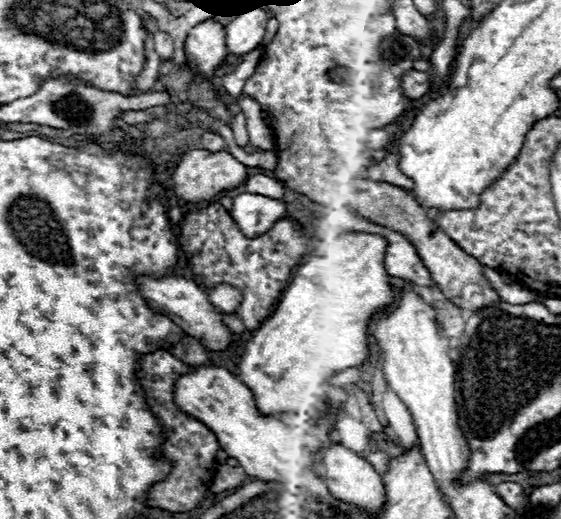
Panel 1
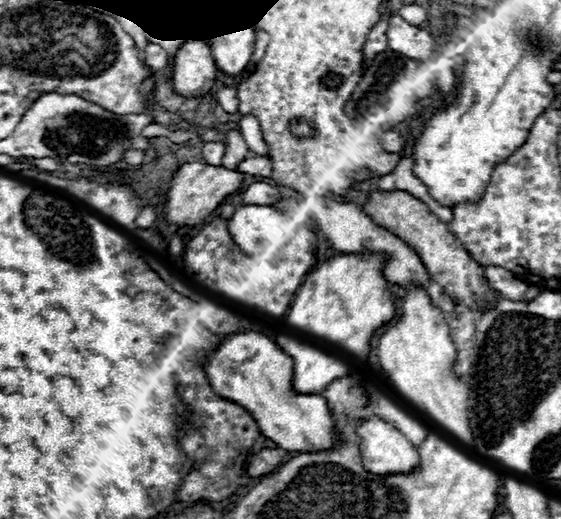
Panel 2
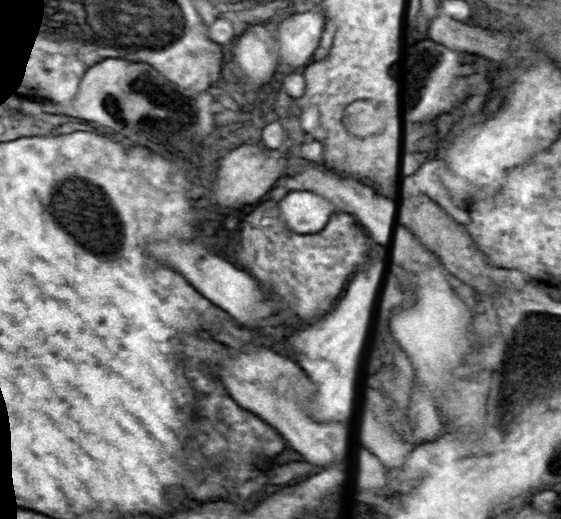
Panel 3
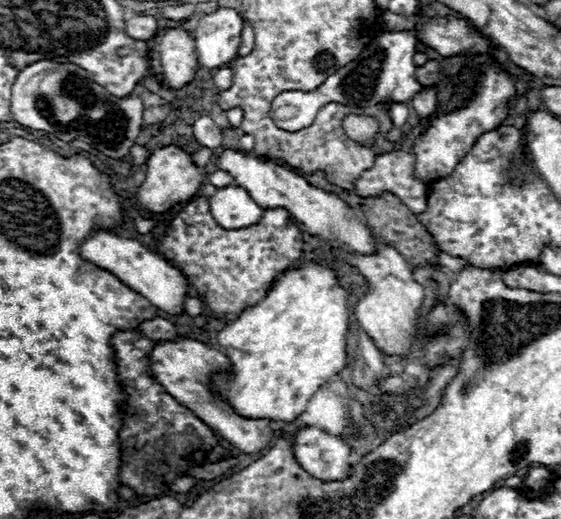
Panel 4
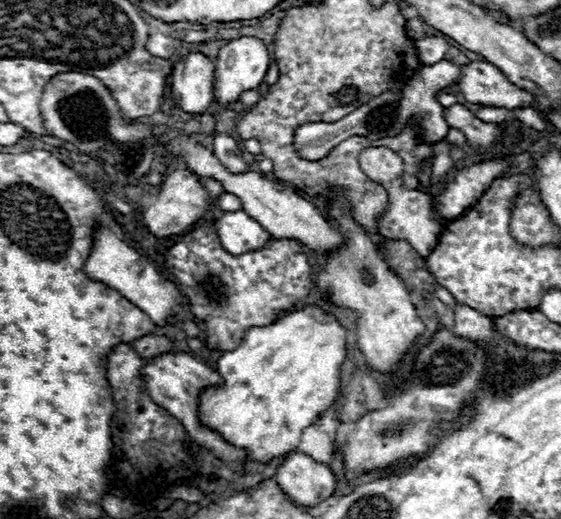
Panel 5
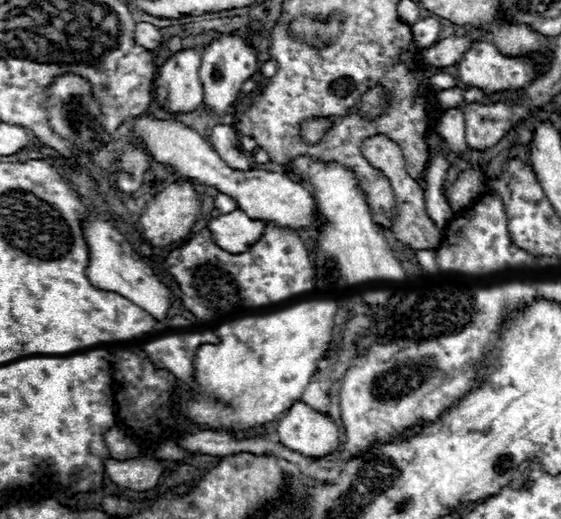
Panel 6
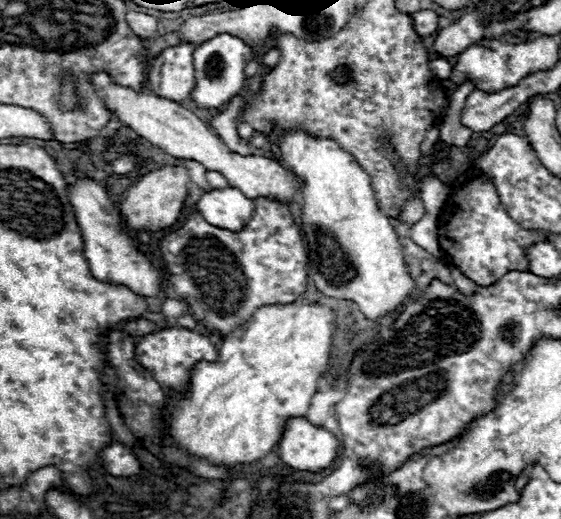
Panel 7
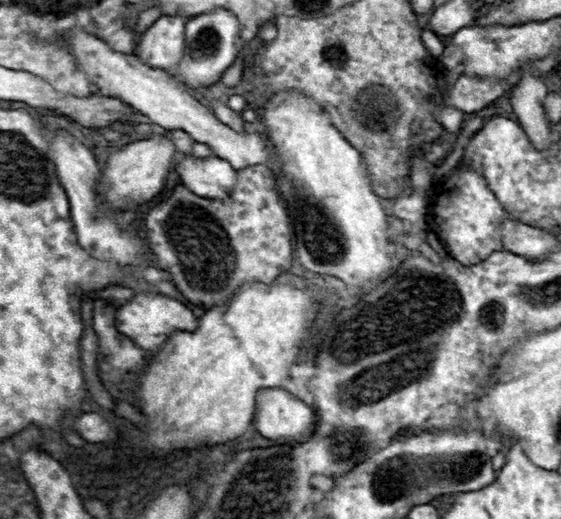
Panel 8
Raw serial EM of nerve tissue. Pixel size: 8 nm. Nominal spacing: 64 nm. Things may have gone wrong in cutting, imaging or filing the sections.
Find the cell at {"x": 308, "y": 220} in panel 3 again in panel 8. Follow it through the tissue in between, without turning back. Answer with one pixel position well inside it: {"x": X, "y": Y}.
{"x": 209, "y": 177}

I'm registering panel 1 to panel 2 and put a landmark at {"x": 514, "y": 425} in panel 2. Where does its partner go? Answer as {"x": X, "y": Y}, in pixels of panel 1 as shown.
{"x": 497, "y": 417}

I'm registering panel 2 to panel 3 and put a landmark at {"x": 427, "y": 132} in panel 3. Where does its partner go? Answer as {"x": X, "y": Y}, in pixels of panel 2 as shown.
{"x": 402, "y": 132}

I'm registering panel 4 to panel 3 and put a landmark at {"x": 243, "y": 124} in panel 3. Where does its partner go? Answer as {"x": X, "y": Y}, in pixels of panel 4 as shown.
{"x": 171, "y": 120}

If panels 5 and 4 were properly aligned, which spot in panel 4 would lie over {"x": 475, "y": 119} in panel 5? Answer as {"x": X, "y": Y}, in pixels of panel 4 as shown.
{"x": 453, "y": 74}

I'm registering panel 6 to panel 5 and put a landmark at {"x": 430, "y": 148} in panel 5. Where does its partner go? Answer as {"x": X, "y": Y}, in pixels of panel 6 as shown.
{"x": 427, "y": 134}

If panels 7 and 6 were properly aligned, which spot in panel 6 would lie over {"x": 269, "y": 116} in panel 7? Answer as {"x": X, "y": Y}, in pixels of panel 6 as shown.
{"x": 272, "y": 130}

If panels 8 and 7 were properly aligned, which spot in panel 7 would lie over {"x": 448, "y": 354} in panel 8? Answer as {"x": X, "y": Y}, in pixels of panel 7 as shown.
{"x": 466, "y": 374}

